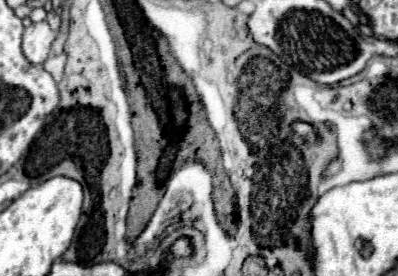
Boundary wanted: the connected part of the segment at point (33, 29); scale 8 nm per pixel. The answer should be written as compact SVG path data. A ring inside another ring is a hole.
M46 21L32 23L24 29L22 37L22 51L32 65L42 65L48 59L50 45L56 39L56 33L50 29Z

